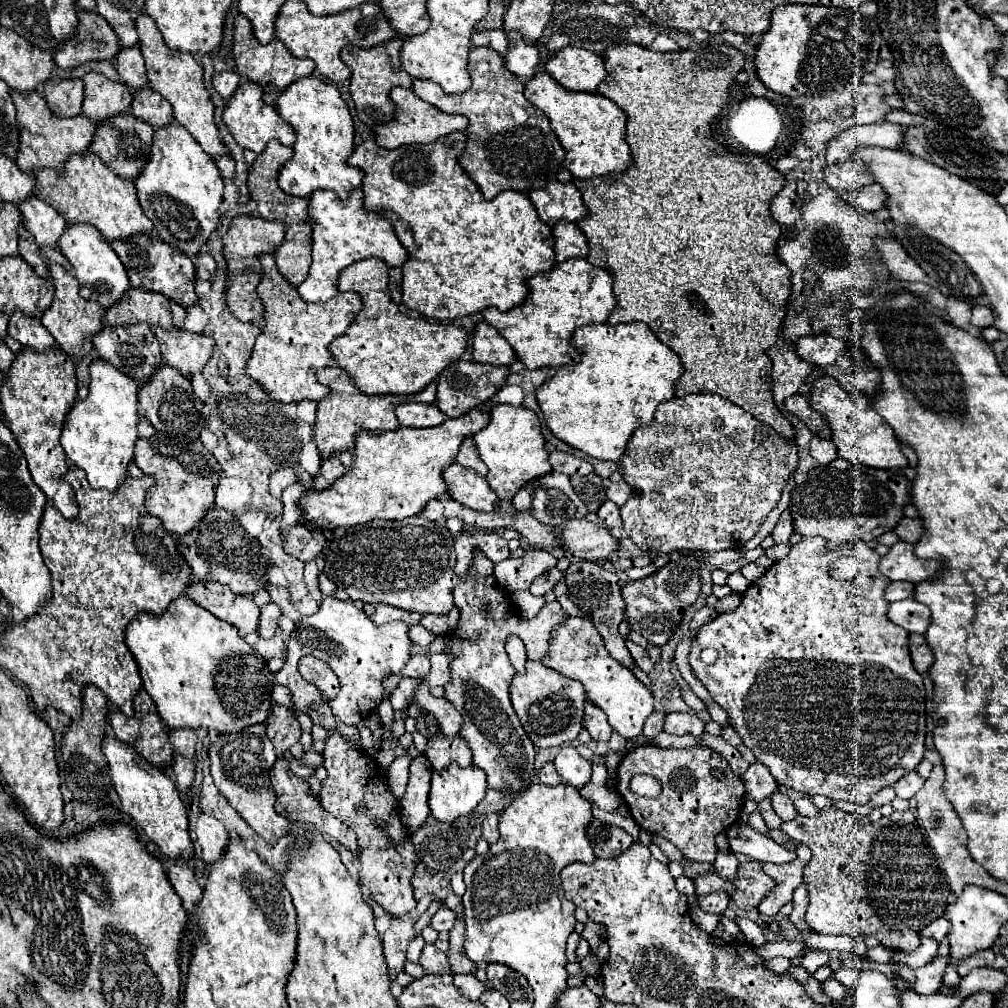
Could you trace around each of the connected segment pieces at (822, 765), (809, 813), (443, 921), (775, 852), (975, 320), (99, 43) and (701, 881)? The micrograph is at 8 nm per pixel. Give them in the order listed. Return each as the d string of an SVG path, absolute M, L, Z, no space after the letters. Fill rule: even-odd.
M802 537L784 559L776 561L760 579L750 583L746 593L742 595L742 603L736 611L722 613L714 621L706 623L700 629L696 641L692 643L688 659L690 659L692 671L706 685L712 699L722 709L726 709L732 727L742 737L742 743L754 751L756 759L770 769L770 773L774 775L774 779L780 785L796 789L804 795L818 793L818 795L826 795L830 799L866 805L872 801L872 797L880 789L894 785L902 775L916 769L918 763L922 761L922 757L924 757L924 727L926 727L926 691L924 691L922 677L920 677L920 673L916 673L912 659L910 659L908 631L900 629L898 625L892 625L892 621L888 621L886 613L888 613L890 603L884 599L884 591L890 585L890 581L878 569L880 555L874 549L870 549L868 543L864 543L864 541L842 543L836 549L828 549L826 543L828 541L824 541L822 537ZM848 555L854 555L860 561L860 569L858 569L856 579L840 581L830 575L830 563L840 557L848 557ZM706 647L714 647L718 651L718 659L712 665L704 665L700 661L700 651Z
M802 797L802 799L796 799L794 801L794 807L800 815L806 815L806 817L816 817L818 815L818 809L812 805L810 797Z
M442 905L440 911L432 917L430 923L432 923L432 927L434 927L438 933L442 933L442 931L452 929L452 925L456 923L456 915L452 913L452 909L448 909L446 905Z
M738 825L742 829L740 837L730 839L730 849L734 853L746 853L752 859L760 861L760 863L790 863L796 859L796 851L786 849L784 845L776 843L774 839L770 839L768 835L760 835L754 829L750 829L748 825Z
M974 307L970 323L974 327L978 327L978 329L986 329L986 327L990 327L994 323L994 315L992 315L992 311L988 307Z
M78 11L80 27L74 39L66 41L56 53L54 61L60 69L74 69L90 59L110 59L114 63L120 43L108 21L98 13Z
M704 873L700 877L692 877L694 885L696 885L696 895L708 895L714 893L716 889L722 889L724 893L732 895L732 883L720 879L716 873Z

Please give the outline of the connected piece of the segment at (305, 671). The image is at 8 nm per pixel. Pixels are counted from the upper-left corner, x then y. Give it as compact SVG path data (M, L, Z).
M306 655L300 659L300 675L306 679L306 681L312 681L314 685L322 687L322 685L332 685L338 681L338 677L334 675L334 671L330 669L328 663L312 657L312 655Z

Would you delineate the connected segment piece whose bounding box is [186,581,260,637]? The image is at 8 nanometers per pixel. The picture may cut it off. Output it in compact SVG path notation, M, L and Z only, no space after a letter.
M198 581L190 583L188 593L192 601L208 609L218 619L224 619L238 627L240 637L248 637L250 633L256 633L258 619L260 619L260 607L254 603L250 595L234 595L228 585L216 583L216 581Z

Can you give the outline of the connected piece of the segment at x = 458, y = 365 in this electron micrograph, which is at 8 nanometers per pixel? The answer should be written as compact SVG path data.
M454 361L448 365L440 377L438 377L438 395L436 395L436 407L446 413L448 417L460 417L468 413L472 407L478 407L486 403L508 379L510 369L508 367L492 367L492 365L480 365L476 361Z

